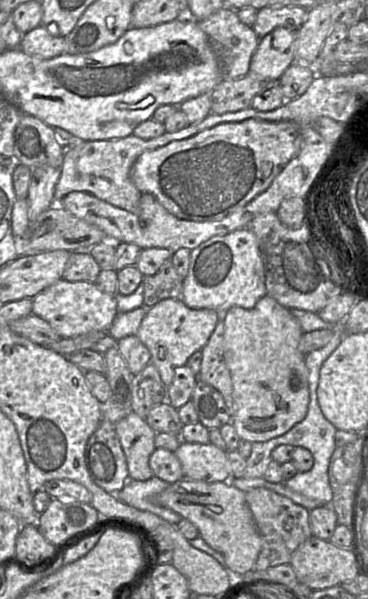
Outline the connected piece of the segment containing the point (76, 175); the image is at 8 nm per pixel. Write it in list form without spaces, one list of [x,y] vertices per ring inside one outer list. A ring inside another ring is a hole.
[[[172,133],[145,140],[134,135],[112,140],[77,141],[64,151],[61,176],[55,188],[55,203],[73,191],[83,191],[118,208],[139,214],[142,193],[131,179],[131,168],[145,151],[165,146]]]

